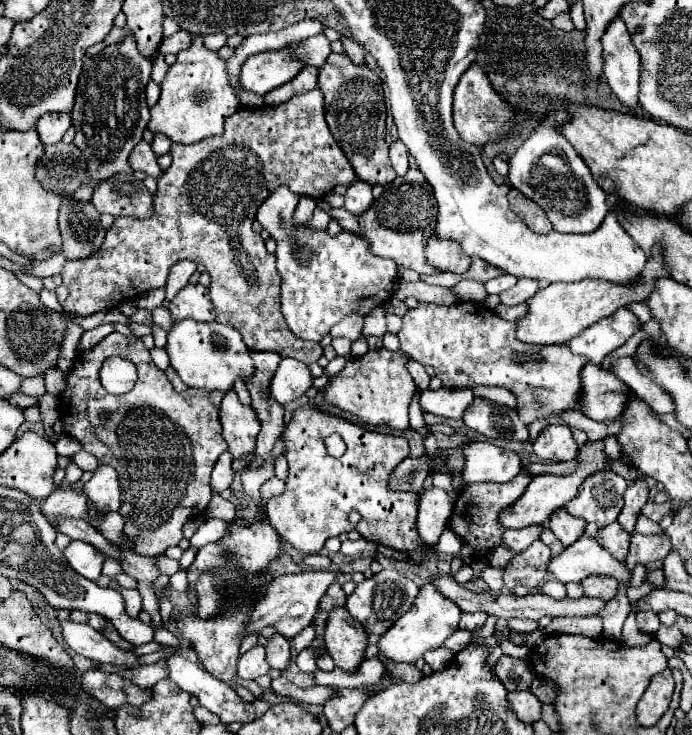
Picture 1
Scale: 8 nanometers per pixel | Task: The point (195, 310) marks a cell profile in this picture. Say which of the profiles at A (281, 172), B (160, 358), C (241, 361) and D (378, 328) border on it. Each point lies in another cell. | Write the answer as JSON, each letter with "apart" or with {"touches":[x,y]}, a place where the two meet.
{"A":{"touches":[211,304]},"B":"apart","C":{"touches":[195,320]},"D":"apart"}

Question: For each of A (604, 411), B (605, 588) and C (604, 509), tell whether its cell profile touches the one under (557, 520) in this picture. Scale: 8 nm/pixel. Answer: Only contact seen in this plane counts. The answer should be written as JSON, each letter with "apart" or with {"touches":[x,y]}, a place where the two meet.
{"A":"apart","B":"apart","C":{"touches":[575,515]}}

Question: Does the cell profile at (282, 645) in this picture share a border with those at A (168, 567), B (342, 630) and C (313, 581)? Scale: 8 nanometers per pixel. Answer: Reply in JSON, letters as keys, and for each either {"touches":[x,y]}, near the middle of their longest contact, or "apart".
{"A":"apart","B":"apart","C":{"touches":[283,635]}}

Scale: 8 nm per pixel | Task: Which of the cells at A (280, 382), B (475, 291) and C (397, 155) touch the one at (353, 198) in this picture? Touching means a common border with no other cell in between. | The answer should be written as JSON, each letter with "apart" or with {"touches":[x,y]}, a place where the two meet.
{"A":"apart","B":"apart","C":"apart"}

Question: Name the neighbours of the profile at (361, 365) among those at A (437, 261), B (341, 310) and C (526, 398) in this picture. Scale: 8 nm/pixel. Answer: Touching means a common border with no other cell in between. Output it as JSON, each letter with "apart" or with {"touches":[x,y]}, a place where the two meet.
{"A":"apart","B":"apart","C":{"touches":[403,352]}}

